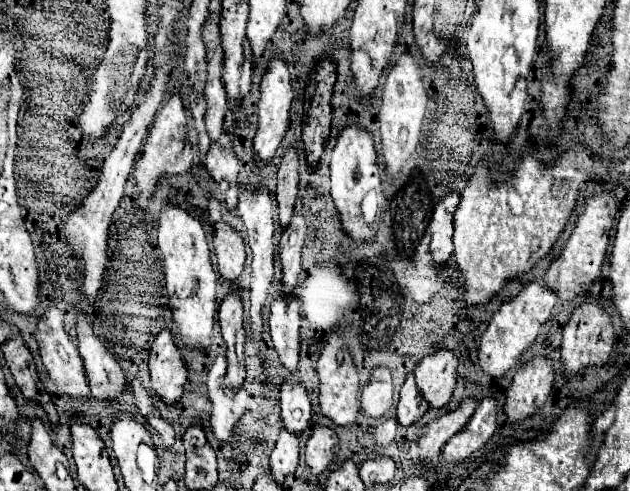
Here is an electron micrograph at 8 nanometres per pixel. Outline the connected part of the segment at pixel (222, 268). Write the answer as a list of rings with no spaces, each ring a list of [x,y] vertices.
[[[209,197],[209,217],[213,225],[213,249],[217,255],[219,273],[227,281],[235,281],[241,275],[245,263],[243,235],[221,221],[221,205],[215,197]]]

